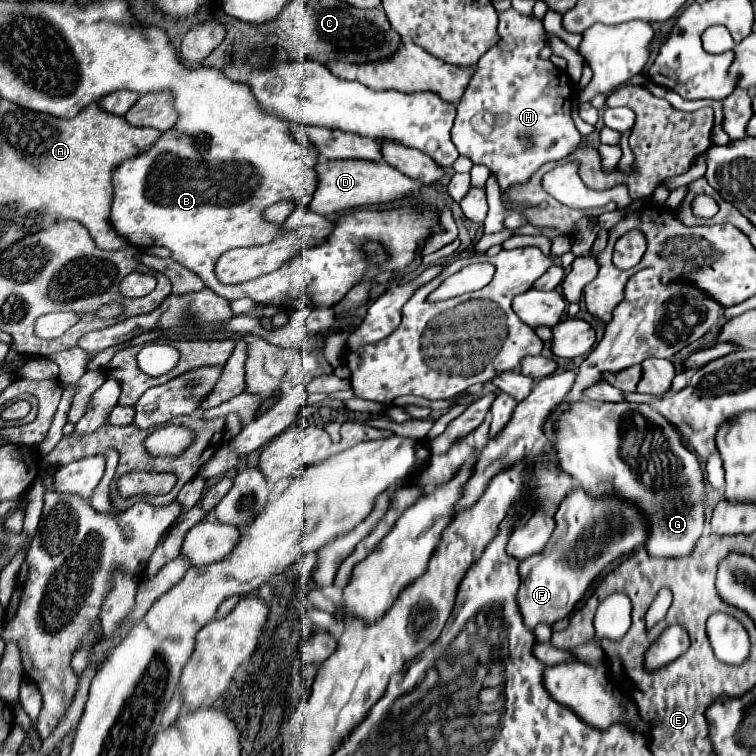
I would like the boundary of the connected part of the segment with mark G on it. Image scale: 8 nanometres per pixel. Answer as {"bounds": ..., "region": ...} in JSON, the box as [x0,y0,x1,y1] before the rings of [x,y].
{"bounds":[545,400,705,558],"region":[[[585,400],[569,406],[565,414],[561,410],[565,404],[557,406],[545,422],[545,436],[553,434],[559,468],[593,496],[617,494],[637,502],[647,518],[651,516],[653,528],[645,544],[649,554],[661,558],[691,554],[695,540],[703,534],[705,482],[697,456],[683,446],[679,432],[649,404]]]}

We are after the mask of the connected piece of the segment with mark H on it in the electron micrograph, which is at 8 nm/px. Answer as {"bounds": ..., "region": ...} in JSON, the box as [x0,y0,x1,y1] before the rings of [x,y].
{"bounds":[451,7,581,190],"region":[[[512,7],[498,14],[498,17],[501,40],[479,60],[477,72],[473,74],[473,80],[457,104],[457,118],[451,128],[451,140],[461,156],[471,158],[475,164],[485,164],[491,172],[495,172],[501,190],[505,190],[511,184],[527,182],[541,164],[569,156],[579,146],[581,134],[577,132],[569,114],[569,106],[577,102],[573,80],[555,68],[551,60],[539,60],[537,56],[545,46],[545,30],[541,20],[523,16]]]}

